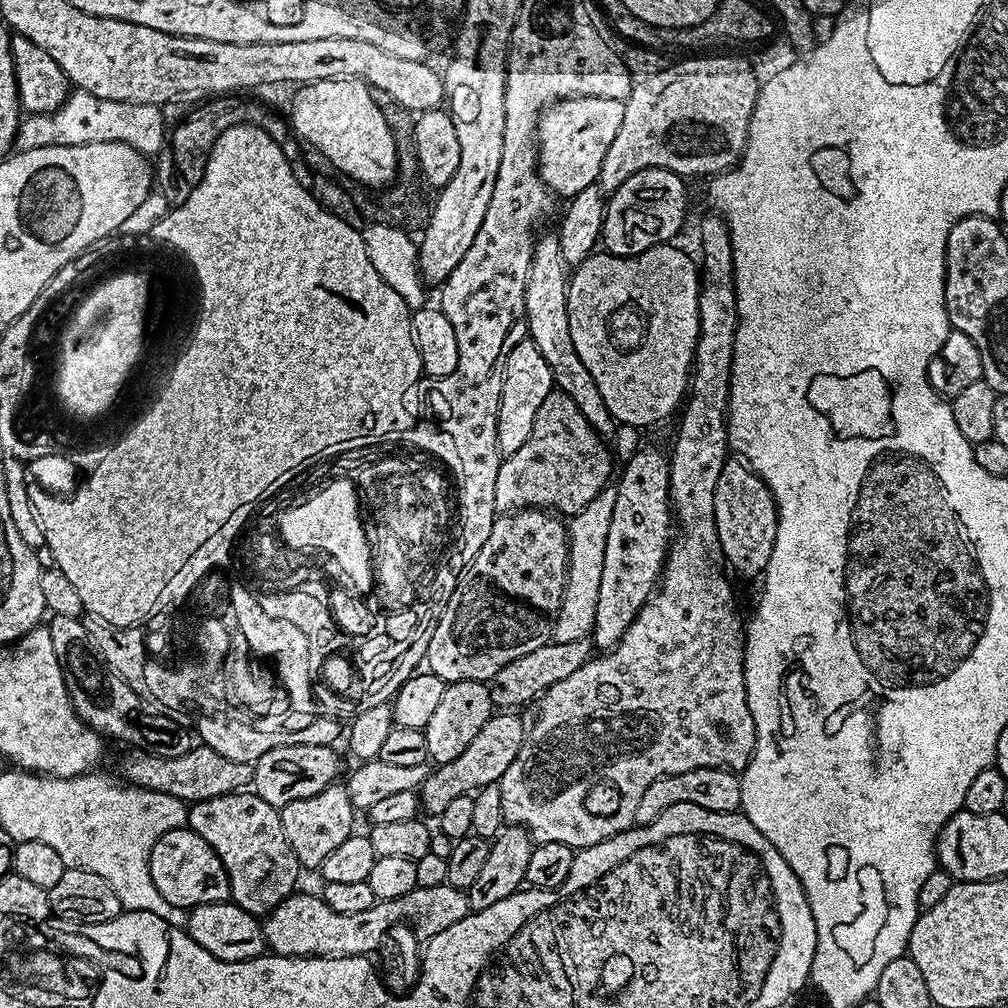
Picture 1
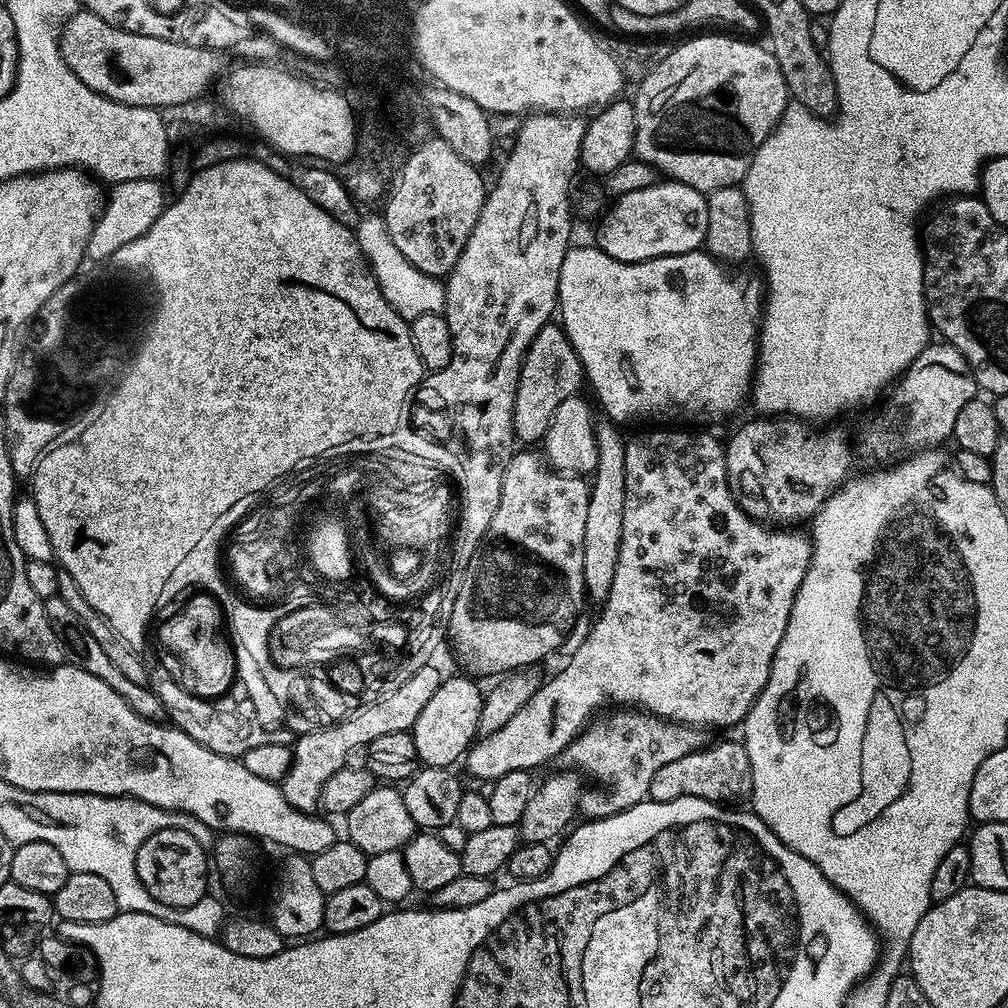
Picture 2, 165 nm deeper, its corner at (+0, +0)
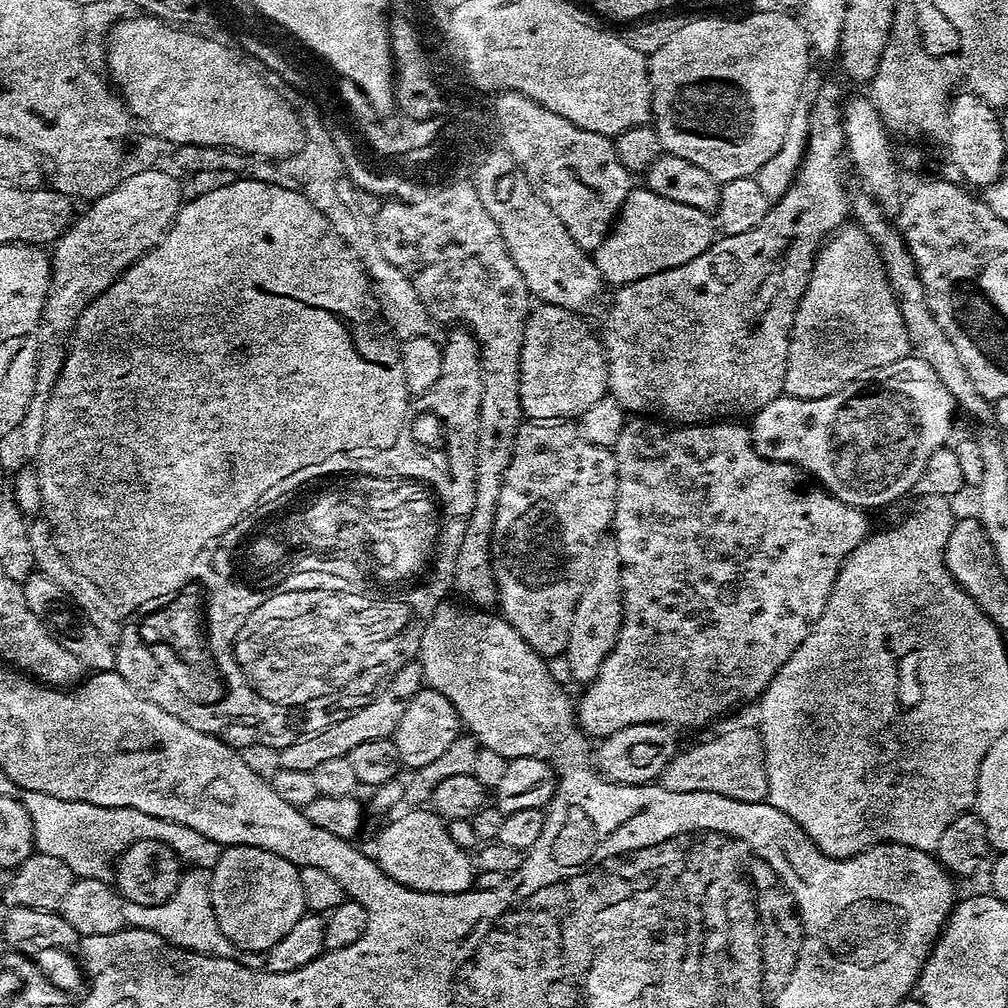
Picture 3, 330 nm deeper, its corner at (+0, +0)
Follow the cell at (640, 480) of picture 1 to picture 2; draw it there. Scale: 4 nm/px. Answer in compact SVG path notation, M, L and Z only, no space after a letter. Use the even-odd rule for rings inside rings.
M692 430L696 432L644 432L641 436L629 439L626 443L626 506L622 514L622 542L618 550L618 566L614 569L614 582L610 582L610 594L606 594L603 604L599 605L596 621L592 624L592 629L588 633L584 632L582 639L571 649L572 657L564 664L564 669L557 676L552 676L541 683L539 690L530 698L530 702L526 702L526 706L522 706L522 710L518 710L514 714L514 718L510 718L510 722L506 722L506 726L502 726L500 730L494 730L494 734L489 736L480 736L473 743L472 747L466 753L466 761L468 760L468 772L472 776L477 776L477 781L491 782L502 778L502 774L510 774L510 770L537 770L543 766L547 760L552 760L561 755L566 746L570 746L570 742L586 727L586 725L601 711L603 704L612 704L608 706L631 706L636 710L649 712L651 716L661 716L664 720L673 720L676 724L690 724L701 730L707 729L707 724L713 724L716 728L728 728L731 724L739 725L744 717L748 715L748 711L752 708L752 703L758 698L758 694L762 694L762 690L766 686L766 682L770 678L770 666L774 654L778 650L778 642L782 642L782 634L786 632L786 622L790 620L790 610L794 604L794 598L798 592L798 586L802 584L802 578L806 576L806 570L812 561L812 542L807 535L804 536L800 532L783 532L783 527L769 526L767 523L754 520L747 516L738 506L736 499L732 497L732 492L728 488L728 467L724 461L725 445L720 444L714 437L708 433L708 430Z

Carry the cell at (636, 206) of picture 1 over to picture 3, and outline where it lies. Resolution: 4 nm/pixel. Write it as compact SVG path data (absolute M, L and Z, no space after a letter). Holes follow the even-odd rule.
M643 186L633 187L626 202L620 208L611 232L594 253L596 271L612 283L612 286L629 284L638 278L670 270L698 258L714 239L714 220L694 206L682 206L682 202L670 202Z

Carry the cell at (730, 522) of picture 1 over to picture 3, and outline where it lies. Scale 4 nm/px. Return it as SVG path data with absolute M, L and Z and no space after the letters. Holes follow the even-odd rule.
M909 354L889 364L869 367L856 380L829 396L807 400L782 394L755 412L750 420L750 431L754 450L758 450L762 458L794 464L834 498L869 510L902 499L916 483L921 483L930 454L949 443L952 415L957 412L956 400L950 390L942 386L938 374L926 366L921 356Z

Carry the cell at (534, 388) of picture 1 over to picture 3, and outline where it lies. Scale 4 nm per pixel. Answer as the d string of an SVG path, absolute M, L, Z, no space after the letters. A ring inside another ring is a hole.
M540 302L531 309L520 355L520 401L529 421L568 422L583 417L594 402L605 399L608 354L601 337L597 333L595 336L580 318L557 304Z

